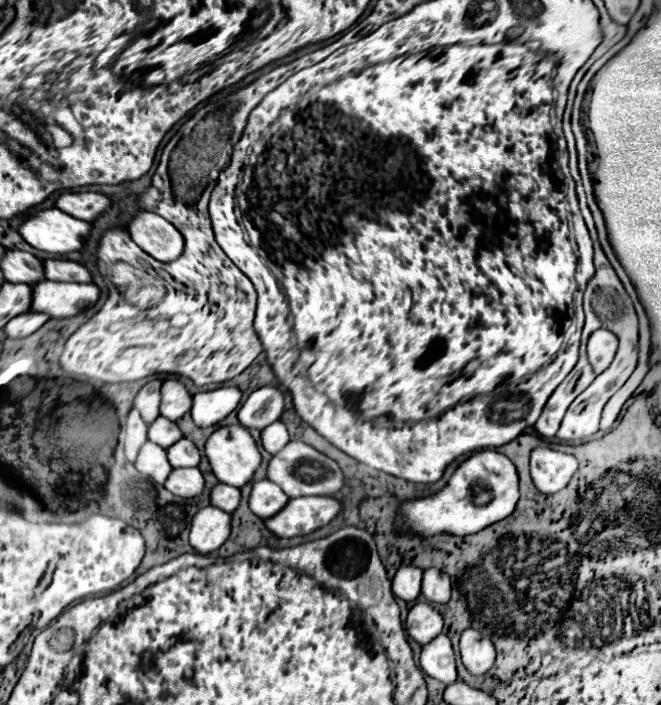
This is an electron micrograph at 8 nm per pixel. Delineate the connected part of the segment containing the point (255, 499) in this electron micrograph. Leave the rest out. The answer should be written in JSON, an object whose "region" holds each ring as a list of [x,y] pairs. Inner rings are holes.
{"region":[[[262,479],[252,485],[248,505],[250,505],[250,511],[254,515],[258,515],[260,519],[268,519],[268,517],[276,515],[286,503],[288,503],[288,495],[272,481]]]}

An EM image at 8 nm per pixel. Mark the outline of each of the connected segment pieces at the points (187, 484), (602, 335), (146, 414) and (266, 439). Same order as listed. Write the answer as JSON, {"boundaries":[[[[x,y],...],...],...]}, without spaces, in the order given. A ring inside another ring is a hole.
{"boundaries":[[[[198,467],[172,469],[164,487],[180,497],[196,497],[204,487],[204,479],[202,479],[202,473]]],[[[596,329],[588,339],[588,361],[596,375],[600,375],[614,359],[618,339],[608,329]]],[[[152,379],[148,381],[134,397],[134,409],[140,411],[142,419],[146,423],[152,423],[160,413],[158,413],[158,405],[160,405],[160,387],[162,387],[162,379]]],[[[274,421],[272,425],[262,429],[262,447],[270,455],[276,455],[288,441],[290,441],[288,429],[286,429],[286,425],[282,421]]]]}

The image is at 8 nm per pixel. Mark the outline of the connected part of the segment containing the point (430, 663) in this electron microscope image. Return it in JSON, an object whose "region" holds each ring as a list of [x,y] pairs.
{"region":[[[440,633],[436,639],[432,639],[428,645],[422,647],[420,667],[426,675],[446,685],[452,685],[456,681],[454,651],[452,651],[450,639],[444,633]]]}

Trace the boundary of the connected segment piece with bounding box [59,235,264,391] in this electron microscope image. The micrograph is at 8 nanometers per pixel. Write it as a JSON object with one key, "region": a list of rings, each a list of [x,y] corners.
{"region":[[[184,235],[184,255],[180,255],[178,261],[173,261],[169,263],[156,263],[152,267],[160,267],[164,269],[164,279],[160,281],[160,287],[164,287],[164,295],[160,299],[154,299],[156,307],[148,309],[148,311],[140,311],[136,309],[136,305],[130,305],[113,285],[108,285],[108,297],[104,303],[104,306],[92,316],[88,321],[66,341],[64,345],[64,351],[59,358],[59,364],[61,367],[61,376],[74,379],[81,382],[90,383],[95,391],[100,391],[101,387],[105,383],[120,383],[120,381],[138,381],[138,379],[144,379],[144,377],[150,377],[150,375],[156,375],[156,373],[176,373],[176,375],[182,375],[182,377],[188,377],[192,379],[198,387],[202,385],[210,385],[210,383],[224,383],[228,379],[234,379],[238,377],[244,369],[248,369],[248,365],[252,365],[256,361],[256,357],[264,351],[260,347],[260,339],[256,335],[256,329],[252,327],[252,319],[255,317],[256,305],[257,305],[257,293],[249,279],[246,279],[246,276],[238,271],[238,267],[228,259],[228,255],[224,255],[222,247],[216,245],[212,247],[212,243],[216,243],[214,235]]]}

